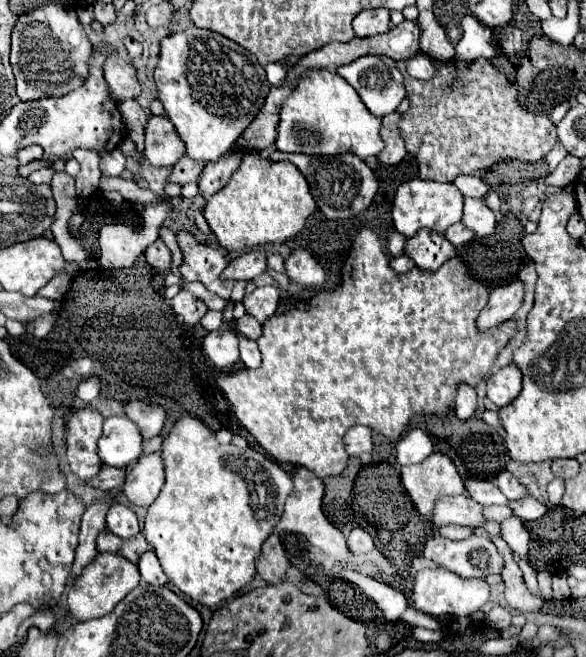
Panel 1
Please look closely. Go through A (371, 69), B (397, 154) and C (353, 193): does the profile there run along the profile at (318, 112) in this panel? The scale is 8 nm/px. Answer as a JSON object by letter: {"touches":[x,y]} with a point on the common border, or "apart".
{"A":{"touches":[357,94]},"B":{"touches":[381,138]},"C":{"touches":[324,155]}}

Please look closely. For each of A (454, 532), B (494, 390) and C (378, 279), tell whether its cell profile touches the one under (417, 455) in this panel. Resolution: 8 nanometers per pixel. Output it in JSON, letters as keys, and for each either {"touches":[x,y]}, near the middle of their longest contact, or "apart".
{"A":"apart","B":"apart","C":{"touches":[402,435]}}

